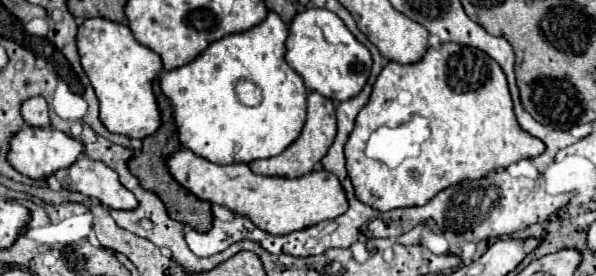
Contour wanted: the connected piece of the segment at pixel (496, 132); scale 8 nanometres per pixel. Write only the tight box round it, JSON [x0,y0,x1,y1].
[345,42,545,210]

